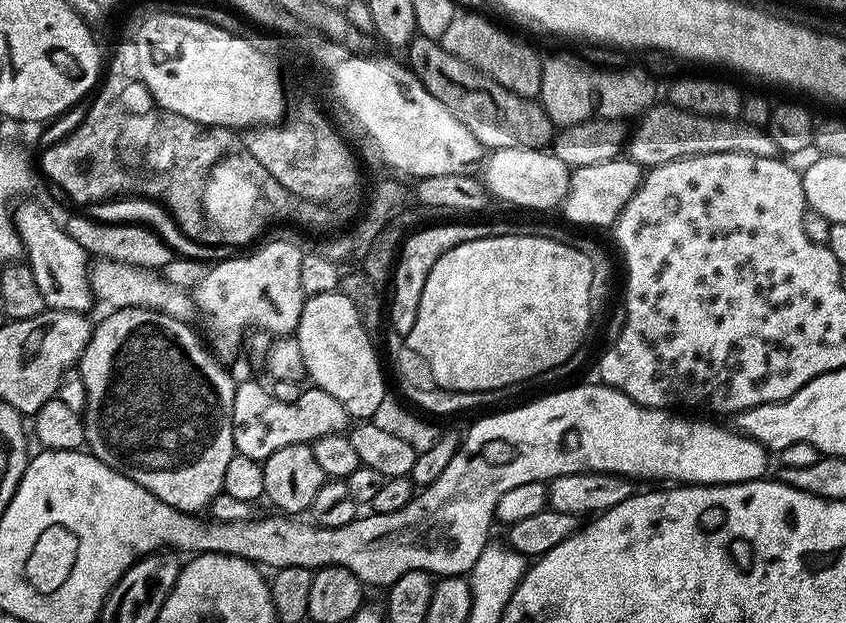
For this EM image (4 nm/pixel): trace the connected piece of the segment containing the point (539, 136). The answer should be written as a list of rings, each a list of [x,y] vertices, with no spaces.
[[[417,35],[416,39],[406,49],[406,63],[412,72],[422,82],[422,86],[478,142],[484,145],[485,149],[505,148],[506,146],[526,146],[527,148],[547,149],[554,139],[554,125],[552,119],[546,114],[546,110],[535,99],[519,96],[506,86],[498,86],[486,74],[474,70],[462,58],[454,58],[454,54],[447,52],[439,42]]]

